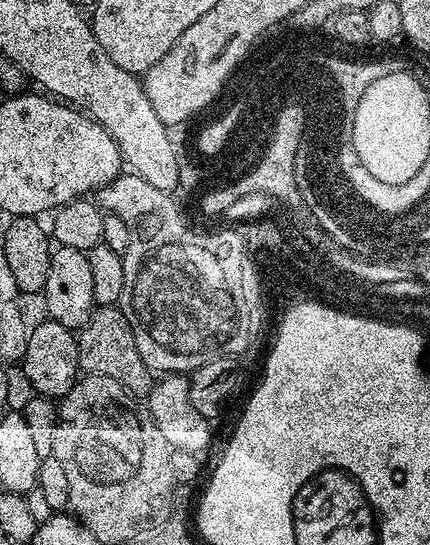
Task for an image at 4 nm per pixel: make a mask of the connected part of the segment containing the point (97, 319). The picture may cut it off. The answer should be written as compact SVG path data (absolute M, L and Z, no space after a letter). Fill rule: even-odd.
M98 307L89 316L89 321L76 333L76 337L77 363L82 373L111 378L138 398L148 397L152 392L155 383L154 373L150 372L143 358L139 358L131 326L120 307Z

